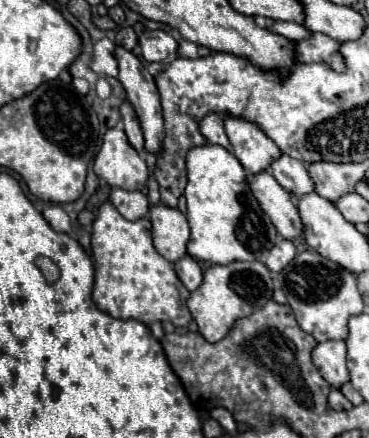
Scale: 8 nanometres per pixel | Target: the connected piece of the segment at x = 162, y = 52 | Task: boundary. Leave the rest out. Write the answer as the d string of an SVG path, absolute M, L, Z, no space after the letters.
M162 29L144 31L140 35L140 47L146 61L172 61L178 53L178 41Z

